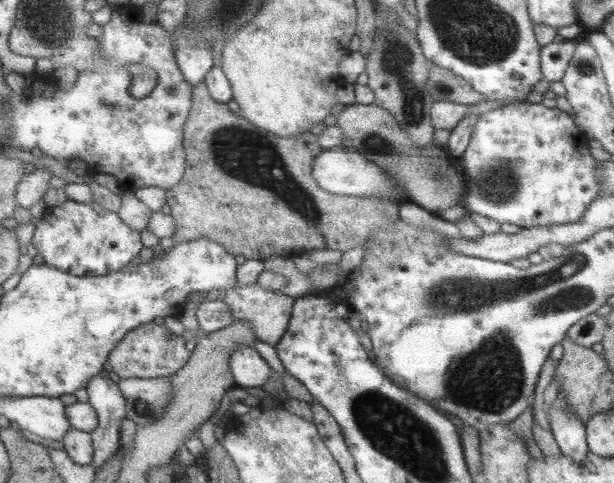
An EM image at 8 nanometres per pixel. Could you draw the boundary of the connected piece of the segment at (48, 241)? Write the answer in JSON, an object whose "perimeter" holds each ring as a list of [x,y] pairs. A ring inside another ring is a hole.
{"perimeter":[[[66,199],[57,207],[46,206],[33,225],[29,243],[43,259],[43,264],[77,277],[117,272],[137,257],[143,246],[140,232],[125,225],[115,212],[101,208],[93,200],[77,203]]]}

